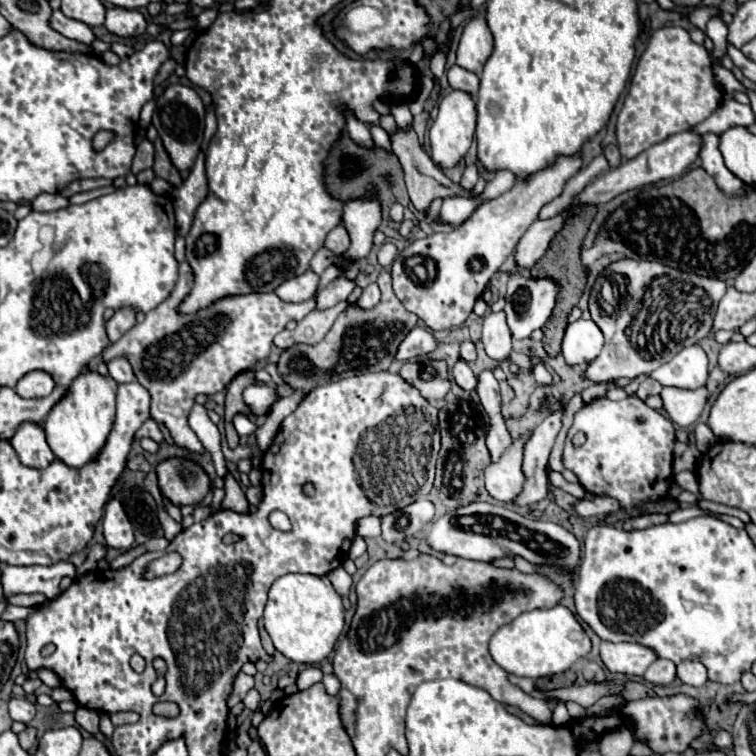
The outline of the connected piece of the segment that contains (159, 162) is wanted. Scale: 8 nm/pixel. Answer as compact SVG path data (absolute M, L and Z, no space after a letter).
M155 141L155 163L153 163L153 171L157 177L173 183L175 187L181 185L181 177L179 177L179 171L173 167L167 151L163 149L161 141Z

